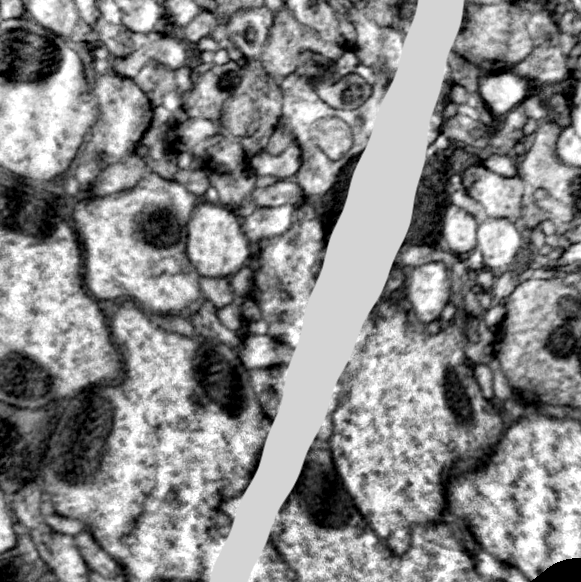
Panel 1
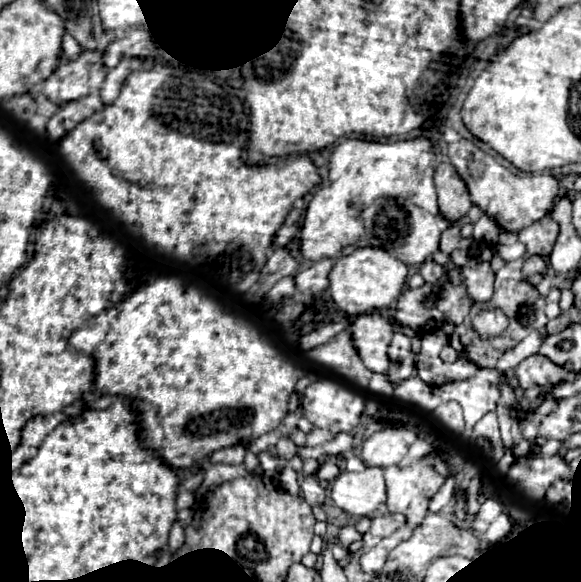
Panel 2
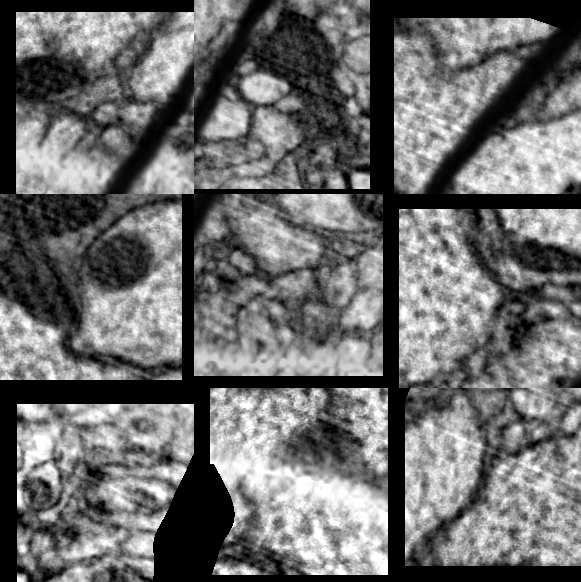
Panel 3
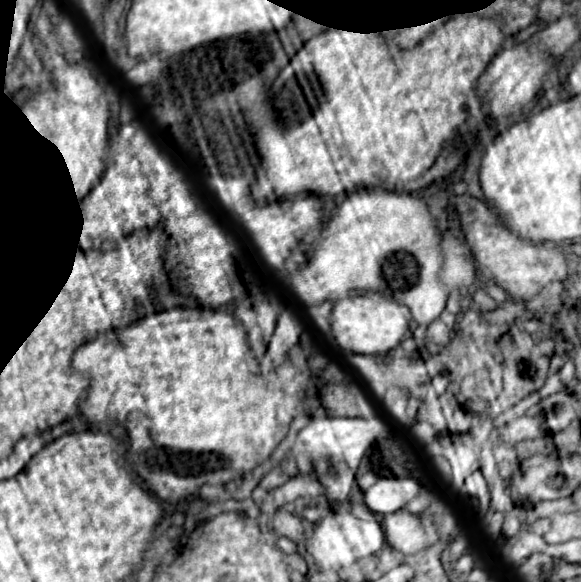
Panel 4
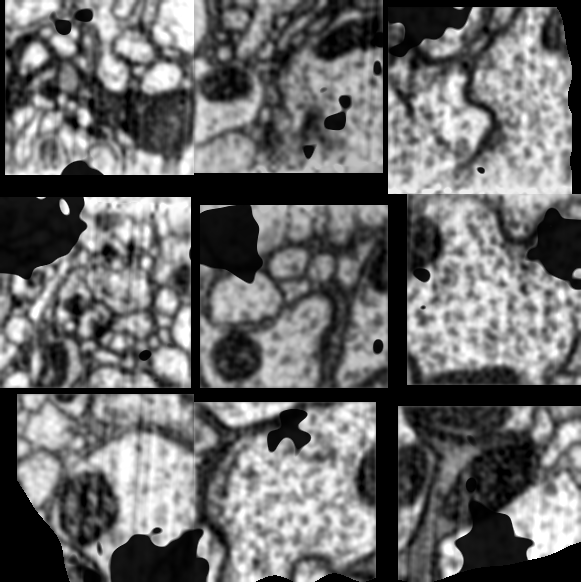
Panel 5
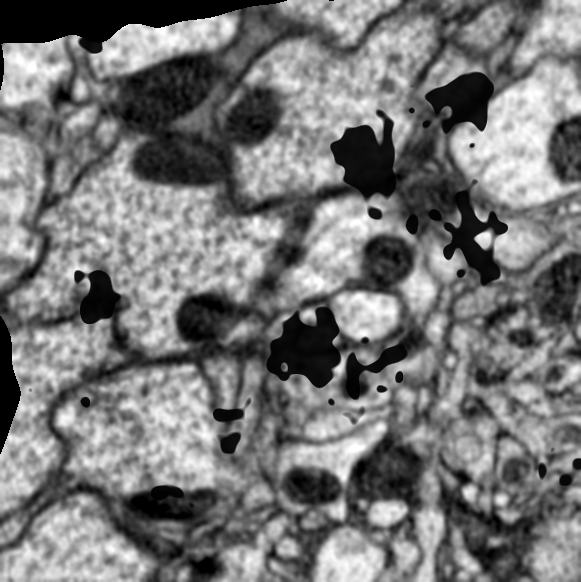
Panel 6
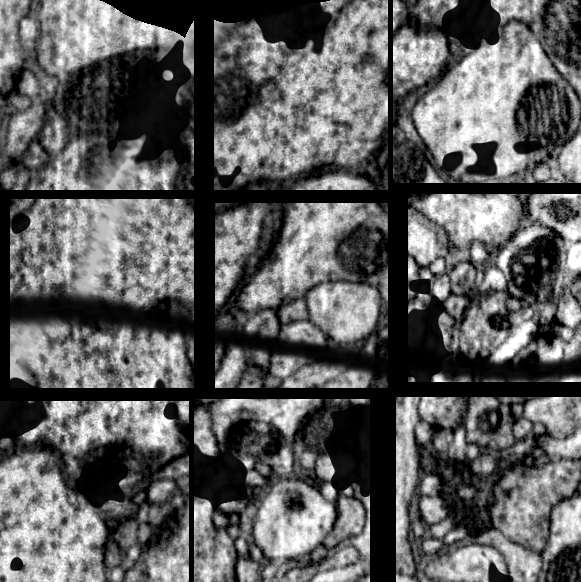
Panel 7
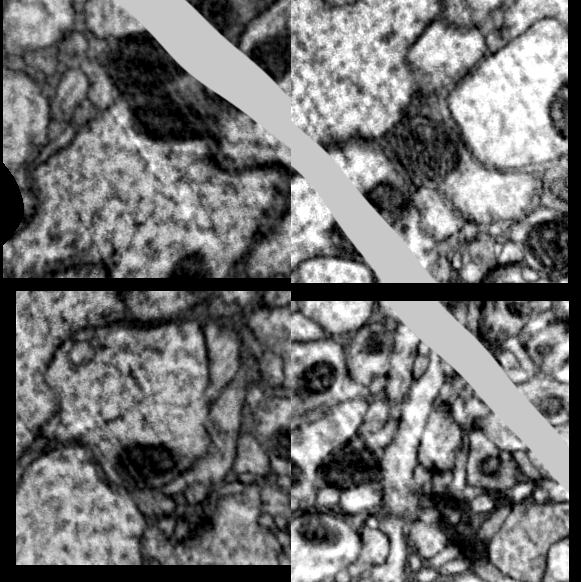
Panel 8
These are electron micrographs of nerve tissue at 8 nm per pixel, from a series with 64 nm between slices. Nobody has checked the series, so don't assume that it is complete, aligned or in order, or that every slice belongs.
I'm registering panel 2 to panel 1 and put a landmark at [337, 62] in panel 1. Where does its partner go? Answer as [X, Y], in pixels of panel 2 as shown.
[520, 434]

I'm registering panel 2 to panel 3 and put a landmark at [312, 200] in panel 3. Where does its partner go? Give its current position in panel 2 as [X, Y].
[531, 145]

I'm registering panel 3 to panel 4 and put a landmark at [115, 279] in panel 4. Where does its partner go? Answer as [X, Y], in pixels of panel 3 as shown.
[271, 422]

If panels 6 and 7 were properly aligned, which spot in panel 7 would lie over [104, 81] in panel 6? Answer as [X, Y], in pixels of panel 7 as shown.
[55, 75]

